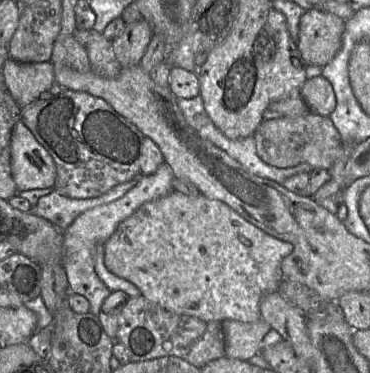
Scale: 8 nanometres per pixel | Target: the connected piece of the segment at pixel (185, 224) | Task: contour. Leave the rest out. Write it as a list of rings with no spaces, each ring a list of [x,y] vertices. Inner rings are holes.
[[[172,191],[168,195],[150,201],[141,206],[133,215],[123,221],[114,234],[104,244],[104,264],[114,275],[126,279],[137,286],[141,295],[162,308],[180,315],[188,315],[205,321],[222,322],[224,320],[236,320],[245,323],[256,322],[261,319],[260,302],[262,298],[278,290],[283,280],[281,264],[285,257],[294,249],[289,242],[277,239],[252,223],[245,220],[235,210],[222,201],[210,199],[203,194],[187,196],[183,193]]]

